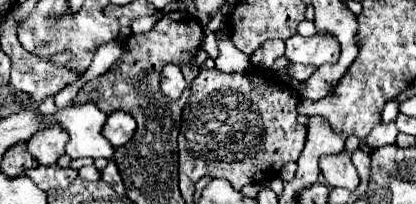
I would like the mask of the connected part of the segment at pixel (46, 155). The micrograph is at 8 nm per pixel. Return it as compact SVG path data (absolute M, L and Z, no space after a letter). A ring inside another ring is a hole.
M47 127L37 131L29 141L29 153L39 161L39 165L55 165L61 155L65 155L65 145L69 143L69 135L61 127Z

